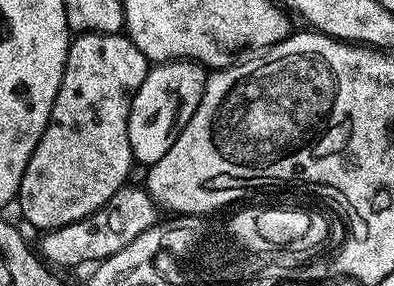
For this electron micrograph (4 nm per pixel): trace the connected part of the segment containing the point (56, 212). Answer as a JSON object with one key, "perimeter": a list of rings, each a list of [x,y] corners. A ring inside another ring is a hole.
{"perimeter":[[[85,32],[69,43],[62,82],[54,98],[46,130],[24,171],[18,193],[20,212],[39,230],[61,228],[99,210],[119,188],[125,187],[128,171],[134,168],[128,133],[130,97],[146,78],[150,61],[124,34]]]}

